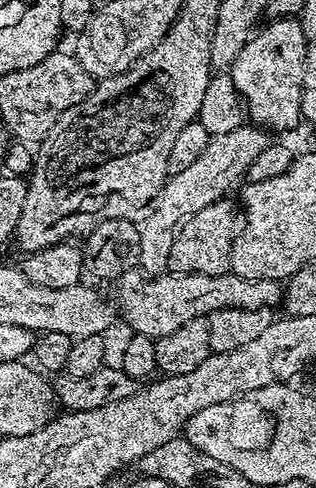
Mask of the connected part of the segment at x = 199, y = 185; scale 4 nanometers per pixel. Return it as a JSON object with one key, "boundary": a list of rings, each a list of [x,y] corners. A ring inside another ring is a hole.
{"boundary":[[[253,124],[241,126],[232,132],[215,134],[211,137],[208,148],[204,148],[202,155],[189,168],[167,177],[160,196],[154,202],[152,216],[145,218],[138,228],[140,232],[138,266],[143,274],[153,276],[167,273],[178,227],[184,225],[192,216],[196,216],[196,212],[208,208],[208,204],[223,201],[229,195],[226,193],[246,178],[252,160],[256,160],[256,156],[260,156],[260,152],[264,152],[264,148],[270,145],[271,141],[271,135],[267,131]]]}

